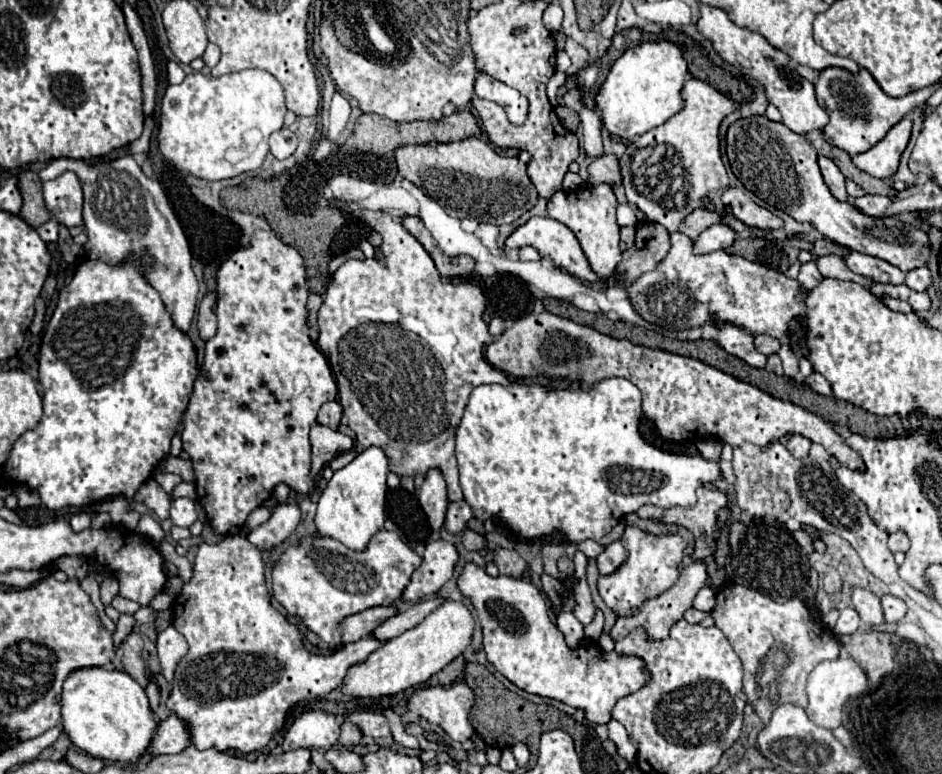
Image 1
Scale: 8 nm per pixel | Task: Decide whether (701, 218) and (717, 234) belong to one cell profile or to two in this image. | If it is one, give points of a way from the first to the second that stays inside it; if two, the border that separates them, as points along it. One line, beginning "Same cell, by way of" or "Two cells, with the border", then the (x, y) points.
Two cells, with the border (693, 242), (698, 240), (700, 233), (709, 229), (712, 225), (724, 222)

